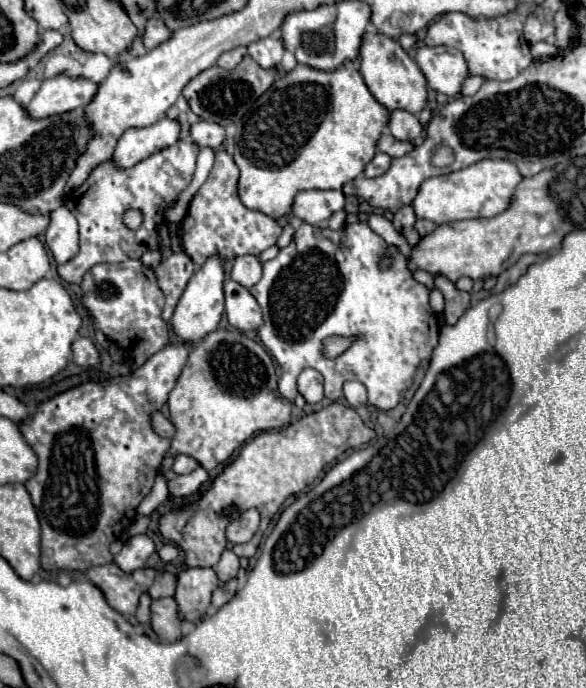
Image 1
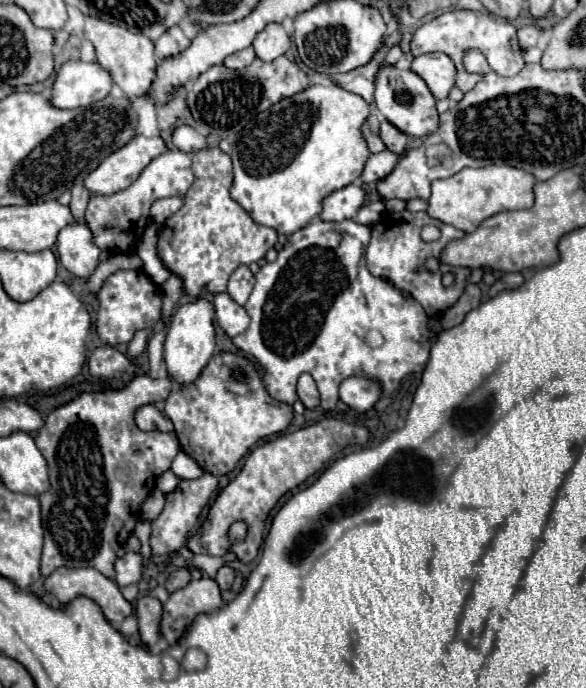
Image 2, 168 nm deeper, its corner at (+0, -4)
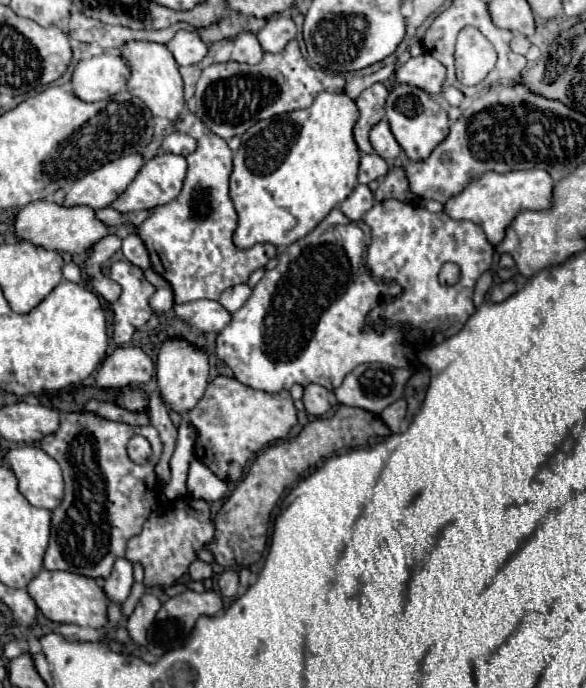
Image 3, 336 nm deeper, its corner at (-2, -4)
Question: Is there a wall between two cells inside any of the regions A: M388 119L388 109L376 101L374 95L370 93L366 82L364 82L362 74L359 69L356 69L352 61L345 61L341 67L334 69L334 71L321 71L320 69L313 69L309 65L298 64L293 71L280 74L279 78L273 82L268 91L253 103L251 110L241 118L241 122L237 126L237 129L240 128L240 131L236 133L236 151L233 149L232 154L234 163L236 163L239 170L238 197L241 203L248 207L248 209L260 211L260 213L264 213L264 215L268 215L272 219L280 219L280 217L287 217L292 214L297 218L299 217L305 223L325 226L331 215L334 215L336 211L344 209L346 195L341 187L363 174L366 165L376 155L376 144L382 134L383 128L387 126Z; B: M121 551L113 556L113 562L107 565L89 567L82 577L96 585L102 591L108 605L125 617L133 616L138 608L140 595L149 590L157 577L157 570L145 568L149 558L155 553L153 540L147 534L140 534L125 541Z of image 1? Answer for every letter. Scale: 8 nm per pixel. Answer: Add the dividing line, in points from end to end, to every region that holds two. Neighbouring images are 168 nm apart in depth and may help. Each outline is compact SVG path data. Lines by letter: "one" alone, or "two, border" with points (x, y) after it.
A: two, border (340, 189), (302, 190), (293, 199), (291, 213)
B: two, border (113, 562), (127, 572), (144, 568)

